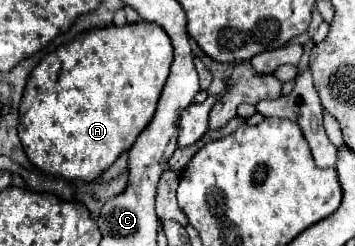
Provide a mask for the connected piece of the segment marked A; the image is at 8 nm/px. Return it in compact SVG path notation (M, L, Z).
M144 20L82 32L70 44L44 56L44 60L30 72L20 102L18 136L30 162L48 174L64 176L68 180L96 180L122 152L132 148L136 136L152 120L158 96L168 78L170 62L170 38L158 24Z

